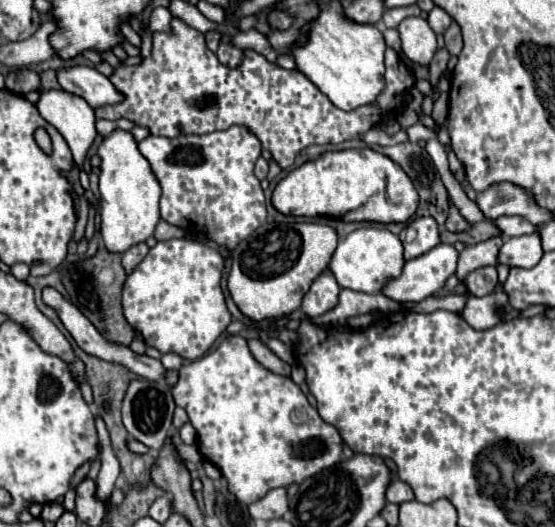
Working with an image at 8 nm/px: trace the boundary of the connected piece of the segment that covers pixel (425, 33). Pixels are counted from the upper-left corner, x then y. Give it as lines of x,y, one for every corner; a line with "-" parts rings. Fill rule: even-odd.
408,17
398,25
402,37
404,55
420,65
428,65
436,53
436,33
430,29
426,19

